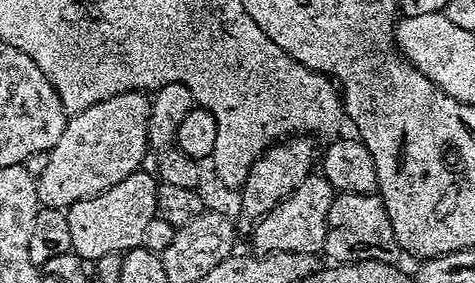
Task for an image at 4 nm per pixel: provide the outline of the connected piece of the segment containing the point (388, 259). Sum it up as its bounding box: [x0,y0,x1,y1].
[324,193,400,264]

